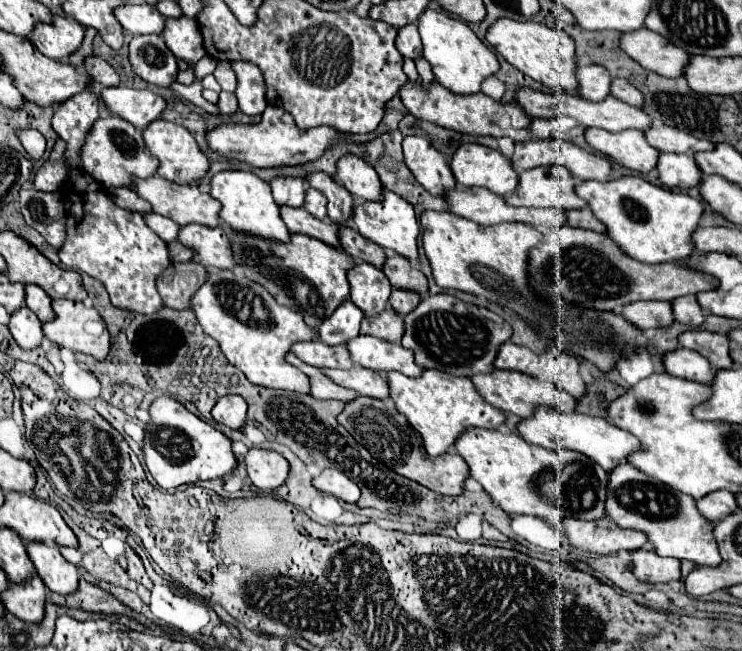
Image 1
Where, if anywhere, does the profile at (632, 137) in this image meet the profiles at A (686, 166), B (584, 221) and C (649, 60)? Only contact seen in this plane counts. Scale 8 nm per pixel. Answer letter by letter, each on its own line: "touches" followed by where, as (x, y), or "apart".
A: touches (656, 159)
B: apart
C: apart

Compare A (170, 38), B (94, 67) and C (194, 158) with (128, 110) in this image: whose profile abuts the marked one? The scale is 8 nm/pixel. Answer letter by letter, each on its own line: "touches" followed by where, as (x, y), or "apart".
A: apart
B: touches (109, 86)
C: touches (150, 122)

